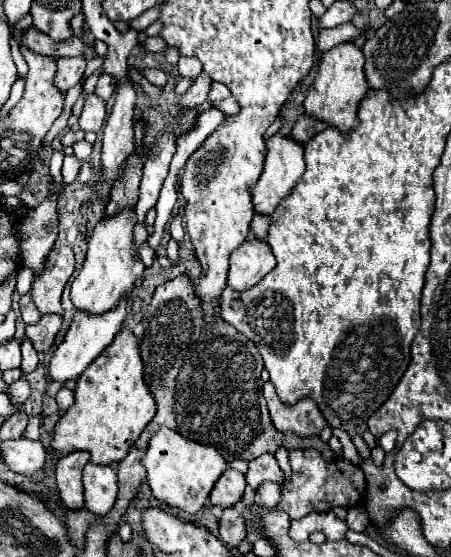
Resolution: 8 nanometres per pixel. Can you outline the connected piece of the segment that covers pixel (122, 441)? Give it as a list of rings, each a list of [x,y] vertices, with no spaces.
[[[121,329],[113,343],[79,375],[75,403],[55,425],[51,447],[57,457],[63,457],[75,449],[87,449],[93,463],[109,465],[113,461],[121,461],[129,453],[131,445],[139,439],[153,415],[155,397],[151,397],[151,391],[143,379],[143,361],[139,357],[137,337],[129,329]]]

